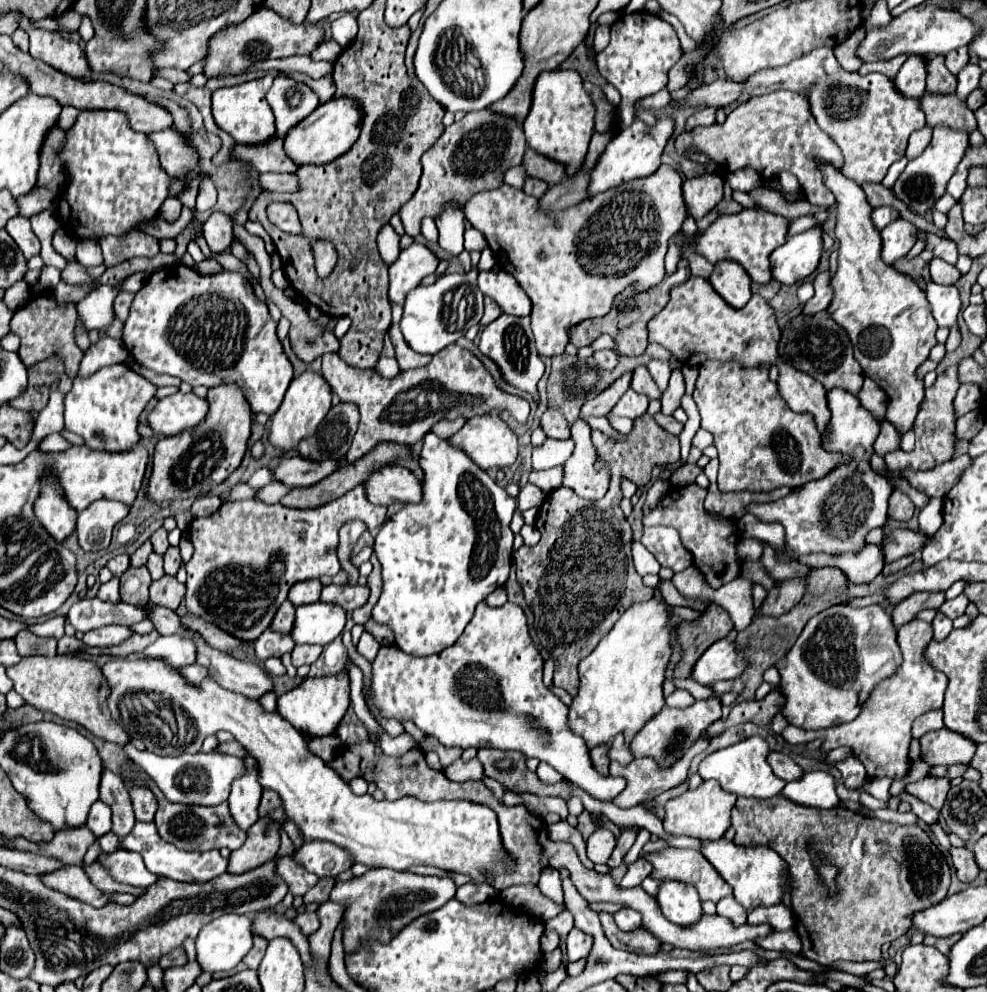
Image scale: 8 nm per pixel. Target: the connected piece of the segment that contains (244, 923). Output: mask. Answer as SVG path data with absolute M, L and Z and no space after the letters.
M226 914L208 922L196 938L196 962L202 972L232 970L252 948L250 918Z

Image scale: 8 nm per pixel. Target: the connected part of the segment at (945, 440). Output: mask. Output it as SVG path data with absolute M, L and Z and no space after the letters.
M952 364L942 374L938 374L932 386L926 388L926 398L920 406L920 414L916 416L916 448L910 454L902 450L894 450L884 456L886 466L890 470L904 470L904 468L932 470L952 458L952 452L956 446L956 436L954 436L956 416L954 416L952 400L956 396L956 390L958 390L958 378L956 378L956 366Z

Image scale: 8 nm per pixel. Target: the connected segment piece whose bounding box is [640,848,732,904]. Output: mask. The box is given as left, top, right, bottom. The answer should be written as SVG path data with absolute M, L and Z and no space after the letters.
M664 848L660 852L652 854L640 854L652 864L650 878L658 882L678 880L696 886L700 900L706 902L718 902L724 896L732 894L732 888L712 870L710 862L698 852L698 850L676 850L676 848Z

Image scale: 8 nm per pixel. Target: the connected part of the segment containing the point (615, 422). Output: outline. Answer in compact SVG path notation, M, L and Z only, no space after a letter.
M611 413L606 415L611 426L621 433L627 434L633 428L633 420L625 417L614 416Z

